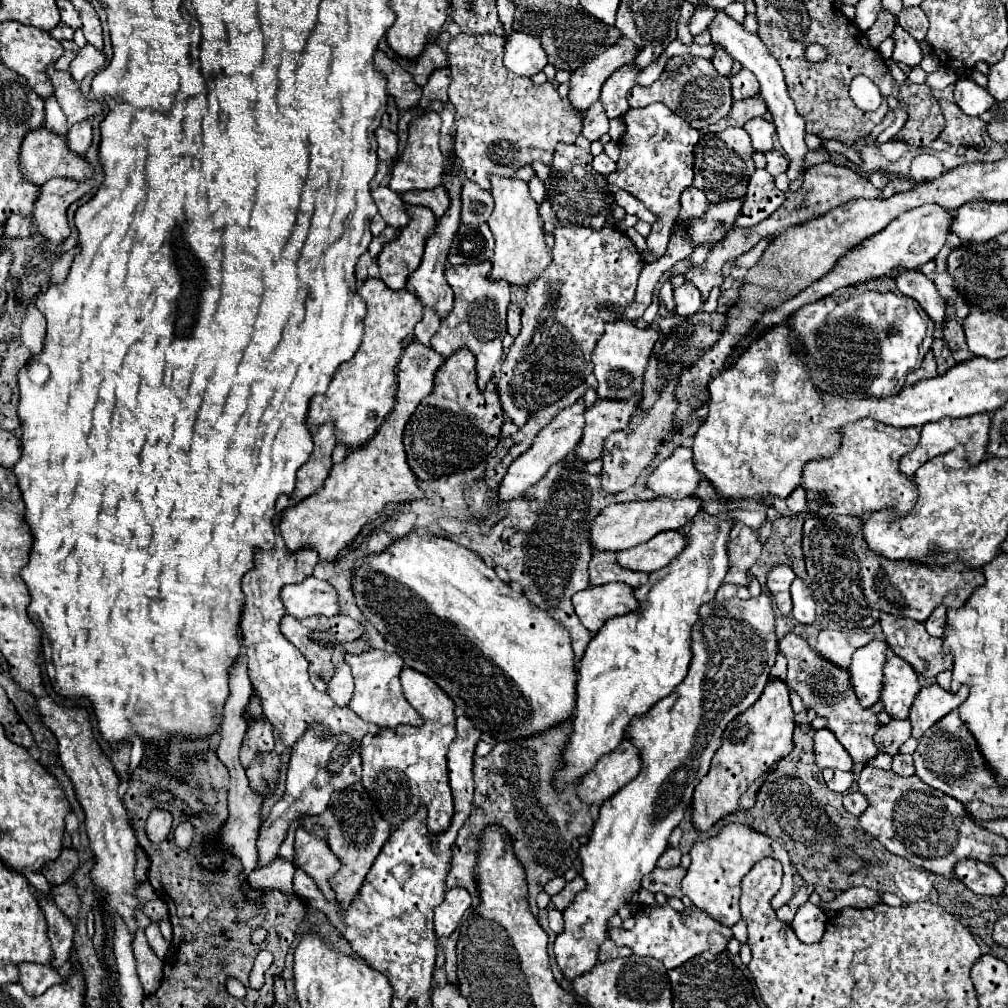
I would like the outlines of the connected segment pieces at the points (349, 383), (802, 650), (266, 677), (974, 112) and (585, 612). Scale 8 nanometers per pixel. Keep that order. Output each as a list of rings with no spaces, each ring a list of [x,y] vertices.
[[[367,278],[359,288],[359,296],[367,304],[363,342],[357,354],[337,368],[327,392],[311,400],[307,418],[313,428],[325,420],[333,420],[335,436],[347,446],[347,450],[365,444],[393,410],[397,394],[397,364],[403,354],[403,342],[413,338],[413,328],[423,318],[423,304],[411,290],[403,288],[395,292],[387,288],[381,278]]]
[[[787,634],[779,642],[779,650],[785,654],[789,662],[789,672],[787,672],[789,690],[795,690],[803,698],[803,704],[807,708],[817,710],[819,718],[827,718],[827,728],[851,754],[853,762],[871,762],[879,752],[873,742],[873,734],[879,730],[879,722],[877,722],[877,714],[873,714],[869,708],[861,708],[849,684],[849,672],[819,658],[817,652],[811,650],[807,642],[795,634]]]
[[[275,546],[271,550],[255,550],[255,568],[243,576],[243,592],[245,592],[245,610],[241,618],[241,634],[245,642],[247,656],[247,674],[257,692],[263,714],[277,728],[285,746],[293,746],[297,738],[303,736],[309,724],[321,722],[331,728],[331,732],[345,732],[353,740],[361,740],[365,734],[377,734],[379,728],[375,724],[367,724],[359,720],[353,710],[339,708],[327,692],[317,692],[307,674],[307,660],[303,654],[281,634],[279,620],[285,616],[285,608],[281,602],[281,588],[287,584],[299,584],[313,574],[317,564],[315,550],[299,550],[287,552],[285,546]]]
[[[961,78],[955,82],[955,104],[967,116],[981,116],[993,106],[993,98],[985,88],[979,88],[971,78]]]
[[[605,584],[587,588],[577,592],[571,602],[583,626],[593,634],[597,634],[597,630],[605,624],[607,618],[627,614],[637,608],[633,588],[625,584]]]

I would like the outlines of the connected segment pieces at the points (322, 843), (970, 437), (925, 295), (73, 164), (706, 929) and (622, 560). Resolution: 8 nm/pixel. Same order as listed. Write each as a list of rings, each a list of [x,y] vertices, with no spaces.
[[[299,826],[295,832],[295,868],[305,870],[325,894],[327,900],[335,900],[335,894],[329,886],[329,878],[341,868],[335,854],[329,850],[325,840],[325,830],[315,826],[313,830],[305,830]]]
[[[973,414],[973,416],[965,416],[965,418],[943,418],[941,422],[925,424],[921,428],[919,444],[909,454],[905,454],[901,458],[901,472],[905,476],[913,476],[919,466],[923,466],[927,460],[931,460],[935,456],[941,456],[941,454],[953,450],[955,444],[963,444],[965,458],[971,466],[983,462],[987,458],[985,456],[985,446],[987,446],[987,440],[989,440],[989,434],[987,434],[989,426],[991,426],[991,416],[987,416],[987,414]]]
[[[909,270],[909,272],[901,272],[895,278],[895,282],[897,282],[897,288],[901,290],[901,294],[917,300],[919,306],[929,314],[929,318],[933,318],[935,326],[943,328],[947,302],[939,296],[931,278],[927,278],[925,274],[921,274],[917,270]]]
[[[45,126],[33,130],[31,134],[25,134],[21,144],[21,170],[33,184],[39,184],[39,186],[55,176],[65,176],[73,180],[87,180],[93,176],[93,166],[83,156],[77,156],[69,150],[65,136],[51,132]]]
[[[651,904],[651,906],[641,906],[635,914],[635,926],[631,930],[623,928],[611,928],[609,936],[617,946],[627,946],[633,950],[637,956],[653,956],[665,964],[667,970],[673,970],[687,962],[689,958],[701,954],[701,952],[711,952],[711,954],[721,954],[727,948],[727,942],[733,938],[731,928],[721,926],[715,922],[711,916],[705,912],[697,910],[695,906],[691,908],[691,914],[679,914],[675,912],[669,904]]]
[[[677,530],[661,532],[645,544],[617,552],[615,562],[629,570],[653,572],[653,570],[659,570],[661,566],[669,564],[683,550],[685,544],[687,544],[685,538],[681,534],[677,534]]]

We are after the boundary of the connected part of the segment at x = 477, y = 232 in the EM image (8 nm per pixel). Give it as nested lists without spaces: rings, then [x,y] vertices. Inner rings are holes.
[[[461,224],[451,250],[449,250],[449,262],[453,266],[457,264],[479,264],[493,256],[493,236],[487,224],[481,226],[467,226]]]

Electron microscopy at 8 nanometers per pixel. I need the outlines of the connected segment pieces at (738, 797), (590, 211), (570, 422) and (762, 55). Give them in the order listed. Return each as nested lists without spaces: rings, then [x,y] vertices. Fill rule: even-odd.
[[[769,680],[769,684],[765,686],[761,698],[743,714],[739,714],[725,730],[723,734],[723,744],[721,748],[715,752],[713,762],[711,762],[711,770],[707,772],[707,776],[695,786],[695,794],[693,794],[693,802],[691,802],[691,822],[697,830],[707,832],[717,820],[737,812],[737,810],[749,810],[753,808],[757,790],[761,788],[763,778],[767,776],[769,770],[773,770],[773,766],[785,758],[791,750],[793,750],[793,728],[795,728],[795,720],[793,720],[793,710],[789,704],[789,690],[785,686],[785,682],[781,680]]]
[[[557,144],[551,162],[551,174],[545,180],[545,198],[539,204],[539,216],[545,232],[553,232],[557,226],[591,226],[601,228],[613,206],[613,194],[607,188],[605,176],[591,168],[591,152],[579,152],[575,144]]]
[[[579,398],[573,406],[563,408],[563,410],[537,434],[533,446],[531,446],[525,454],[521,454],[521,456],[509,466],[509,470],[507,470],[505,478],[503,478],[503,484],[501,484],[501,488],[499,488],[499,490],[501,490],[501,492],[499,492],[499,500],[513,500],[513,498],[523,496],[529,486],[533,486],[535,482],[539,482],[539,480],[545,476],[545,472],[549,470],[549,466],[551,466],[553,462],[563,460],[569,452],[573,452],[573,450],[577,448],[577,444],[579,444],[579,440],[581,440],[581,436],[583,436],[583,426],[585,426],[585,416],[583,416],[583,412],[585,412],[585,402],[583,402],[583,398]]]
[[[715,10],[715,20],[711,22],[709,26],[709,32],[711,32],[711,38],[713,42],[719,42],[733,60],[741,62],[743,68],[751,70],[755,74],[755,78],[759,80],[761,88],[759,88],[759,94],[761,98],[765,100],[767,104],[767,110],[773,114],[773,124],[775,124],[775,130],[777,130],[777,138],[779,138],[779,144],[781,148],[785,150],[787,158],[789,158],[789,170],[787,170],[787,176],[790,181],[794,181],[799,172],[801,172],[801,162],[807,154],[807,144],[805,144],[805,122],[803,118],[797,114],[795,110],[795,104],[793,100],[789,98],[787,94],[787,86],[785,86],[785,80],[783,80],[783,70],[781,66],[777,64],[777,60],[769,54],[767,46],[759,40],[757,34],[751,34],[747,32],[741,24],[733,22],[733,18],[729,18],[723,10]]]

